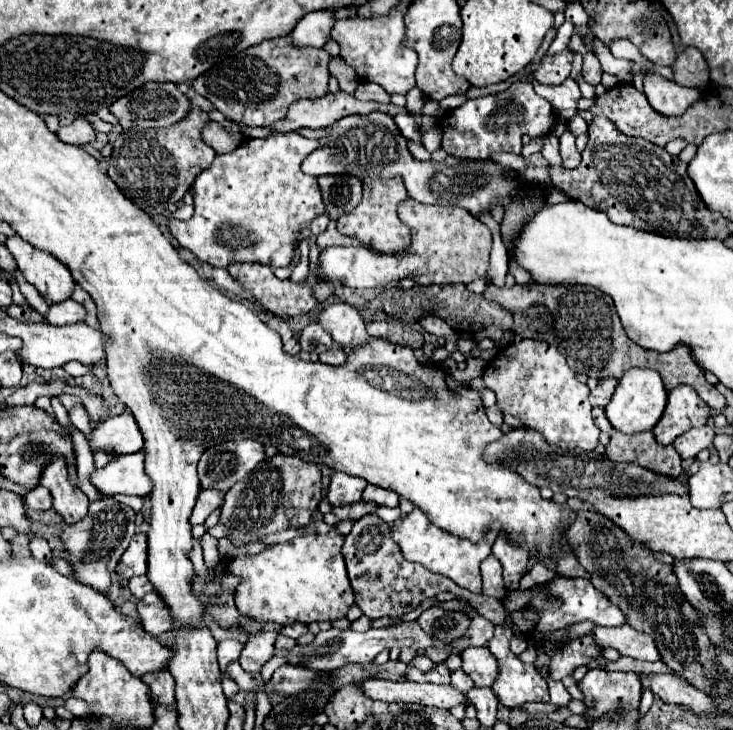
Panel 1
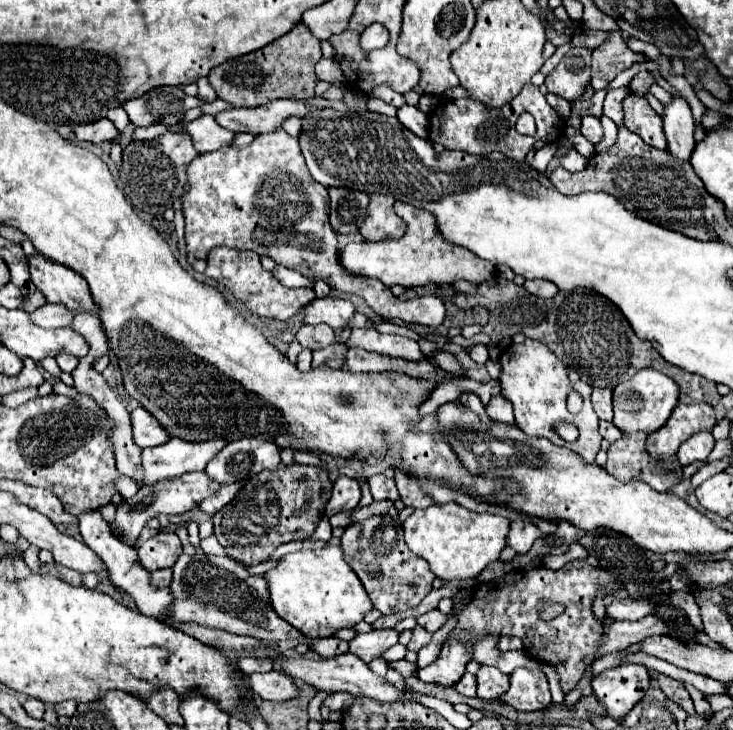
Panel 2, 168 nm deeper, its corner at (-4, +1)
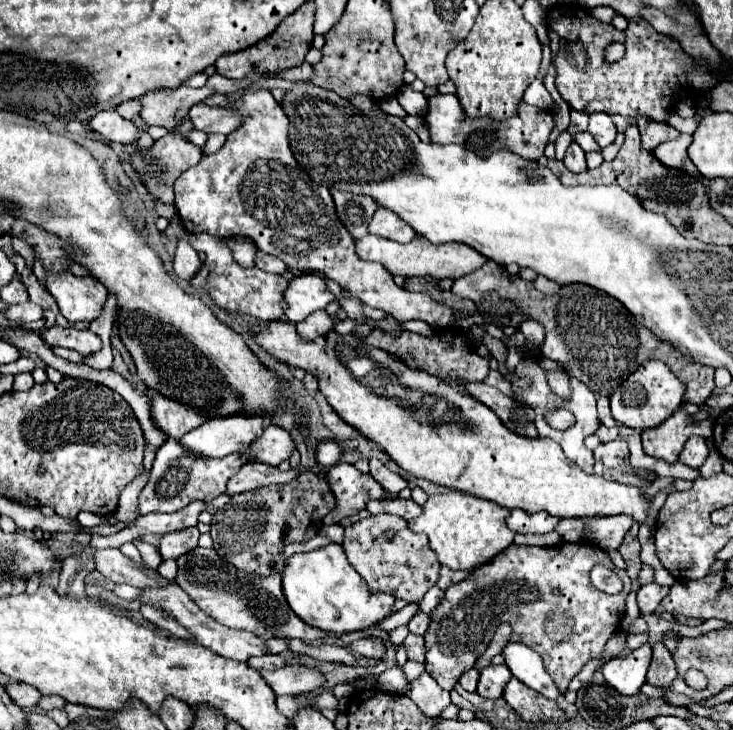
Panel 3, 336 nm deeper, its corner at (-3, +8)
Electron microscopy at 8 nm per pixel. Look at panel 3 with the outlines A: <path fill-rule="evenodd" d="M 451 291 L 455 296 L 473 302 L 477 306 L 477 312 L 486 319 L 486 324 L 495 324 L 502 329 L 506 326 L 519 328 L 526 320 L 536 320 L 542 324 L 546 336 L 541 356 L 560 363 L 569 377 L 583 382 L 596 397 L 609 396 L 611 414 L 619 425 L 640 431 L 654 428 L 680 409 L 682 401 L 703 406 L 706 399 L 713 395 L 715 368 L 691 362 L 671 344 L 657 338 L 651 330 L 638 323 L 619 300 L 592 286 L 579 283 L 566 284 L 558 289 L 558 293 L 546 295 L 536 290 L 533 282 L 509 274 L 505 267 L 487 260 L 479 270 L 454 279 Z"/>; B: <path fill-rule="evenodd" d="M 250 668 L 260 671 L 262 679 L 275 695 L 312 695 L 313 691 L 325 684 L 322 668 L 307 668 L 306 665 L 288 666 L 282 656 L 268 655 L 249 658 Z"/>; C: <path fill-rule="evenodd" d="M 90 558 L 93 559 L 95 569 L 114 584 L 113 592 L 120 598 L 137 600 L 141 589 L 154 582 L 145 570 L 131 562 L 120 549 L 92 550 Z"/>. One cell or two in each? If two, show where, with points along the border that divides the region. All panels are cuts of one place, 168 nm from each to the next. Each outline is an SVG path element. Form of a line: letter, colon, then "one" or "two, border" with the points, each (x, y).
A: two, border (609, 396), (644, 361), (657, 359), (685, 385), (682, 396), (683, 400)
B: two, border (285, 665), (276, 669), (258, 670)
C: two, border (114, 584), (121, 582), (130, 583), (141, 588)

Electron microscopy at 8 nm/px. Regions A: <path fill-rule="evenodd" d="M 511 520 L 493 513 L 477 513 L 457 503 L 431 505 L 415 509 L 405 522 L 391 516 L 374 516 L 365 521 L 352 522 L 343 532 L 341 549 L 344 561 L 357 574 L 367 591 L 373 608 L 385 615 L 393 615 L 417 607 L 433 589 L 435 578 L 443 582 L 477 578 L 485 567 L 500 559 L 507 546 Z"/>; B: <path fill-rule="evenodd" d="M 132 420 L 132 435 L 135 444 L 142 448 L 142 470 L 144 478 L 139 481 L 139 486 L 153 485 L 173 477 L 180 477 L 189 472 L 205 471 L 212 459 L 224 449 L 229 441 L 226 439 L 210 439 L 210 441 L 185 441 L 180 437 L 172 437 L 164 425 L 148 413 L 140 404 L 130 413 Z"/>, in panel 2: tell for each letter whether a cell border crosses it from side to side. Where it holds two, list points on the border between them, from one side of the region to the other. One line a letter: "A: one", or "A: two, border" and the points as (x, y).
A: two, border (402, 522), (404, 542), (412, 552), (418, 554), (428, 564), (436, 577)
B: two, border (172, 438), (156, 446), (142, 449)

